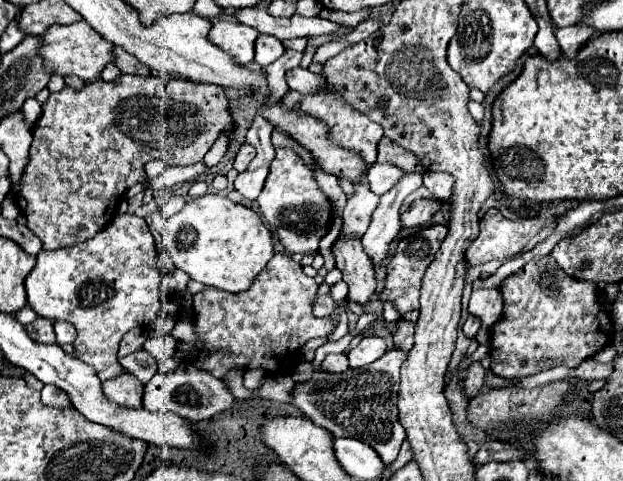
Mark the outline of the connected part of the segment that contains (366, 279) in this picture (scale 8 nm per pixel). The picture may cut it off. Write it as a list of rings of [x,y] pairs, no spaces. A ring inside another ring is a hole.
[[[337,241],[333,249],[337,269],[343,273],[343,281],[349,285],[349,301],[355,301],[359,305],[367,305],[371,297],[375,295],[375,271],[369,261],[369,257],[363,253],[361,241]]]

